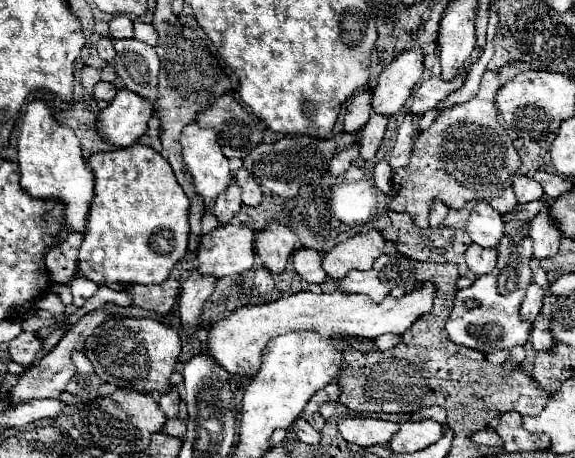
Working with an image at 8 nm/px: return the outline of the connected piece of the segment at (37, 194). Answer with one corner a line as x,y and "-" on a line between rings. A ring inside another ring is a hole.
33,101
27,105
21,135
19,135
17,163
21,171
21,189
35,199
59,201
63,205
63,219
69,233
85,235
91,203
95,197
93,173
85,165
81,145
75,133
69,127
55,123
51,111
47,109
43,101
-
43,145
45,145
45,151
43,151

